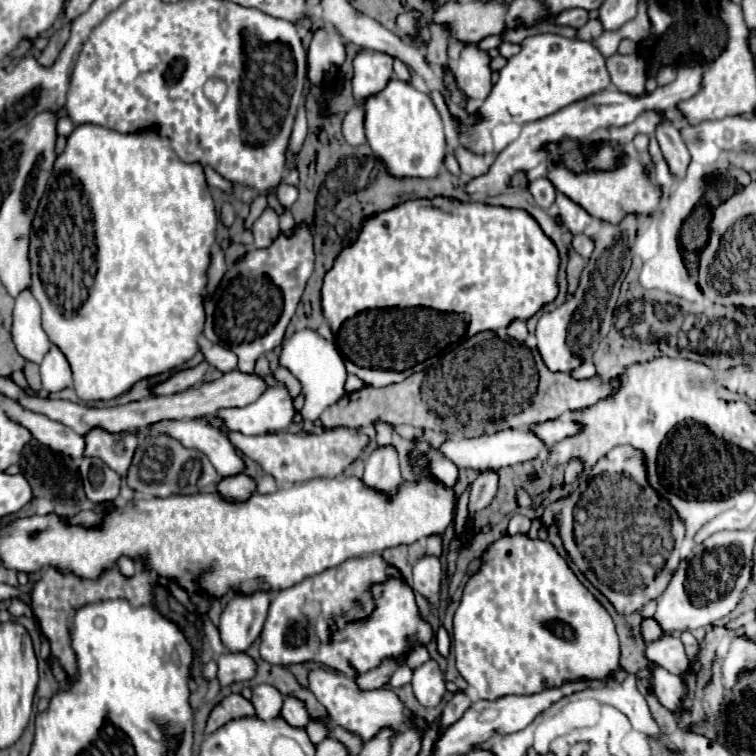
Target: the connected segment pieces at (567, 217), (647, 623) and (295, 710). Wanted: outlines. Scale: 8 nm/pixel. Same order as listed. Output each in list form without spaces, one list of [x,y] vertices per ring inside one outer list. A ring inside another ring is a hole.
[[[564,194],[556,196],[556,206],[570,232],[584,232],[584,228],[594,220],[592,216],[588,216],[588,212],[584,212],[584,208],[580,208],[576,202],[572,202]]]
[[[642,618],[640,626],[638,626],[638,632],[640,632],[640,638],[644,642],[654,642],[654,640],[664,636],[664,630],[660,628],[660,624],[656,624],[654,618]]]
[[[286,696],[284,698],[284,708],[282,708],[280,714],[288,724],[292,724],[296,728],[304,728],[308,724],[308,720],[310,720],[306,704],[302,700],[294,698],[294,696]]]

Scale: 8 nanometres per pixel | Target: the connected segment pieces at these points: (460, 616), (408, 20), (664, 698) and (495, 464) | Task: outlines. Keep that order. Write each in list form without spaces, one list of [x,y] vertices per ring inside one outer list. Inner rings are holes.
[[[504,534],[496,542],[488,546],[488,550],[482,554],[480,570],[470,576],[470,580],[464,586],[464,594],[460,600],[460,606],[454,614],[454,654],[456,654],[456,668],[462,674],[462,678],[468,682],[468,686],[476,692],[476,698],[480,700],[498,700],[504,696],[532,696],[536,692],[544,692],[544,688],[560,688],[560,684],[566,684],[568,680],[596,680],[604,686],[616,686],[616,680],[612,680],[612,672],[620,672],[620,642],[614,628],[614,622],[608,614],[608,610],[596,600],[596,596],[578,580],[578,576],[572,572],[568,562],[560,556],[560,552],[548,542],[540,538],[530,538],[528,534]]]
[[[406,12],[406,14],[398,16],[398,28],[404,34],[416,34],[416,14],[414,12]]]
[[[656,668],[654,670],[654,694],[662,706],[666,706],[668,710],[678,710],[686,696],[686,688],[680,676],[664,668]]]
[[[504,430],[504,432],[496,432],[492,436],[478,436],[478,438],[450,438],[446,442],[442,442],[438,454],[442,458],[452,460],[458,468],[474,468],[474,470],[498,470],[504,466],[514,466],[518,462],[526,462],[532,460],[540,450],[544,448],[544,444],[532,434],[532,432],[518,432],[518,430]]]

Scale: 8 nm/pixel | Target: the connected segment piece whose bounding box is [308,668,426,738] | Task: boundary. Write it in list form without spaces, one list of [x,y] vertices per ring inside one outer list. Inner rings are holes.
[[[312,668],[308,672],[308,688],[316,694],[316,698],[328,710],[330,718],[336,724],[340,724],[352,732],[358,732],[362,738],[372,738],[382,726],[390,726],[390,728],[394,728],[394,732],[400,732],[402,726],[424,726],[426,728],[424,720],[418,720],[418,718],[408,720],[404,704],[388,688],[362,690],[352,678],[338,674],[338,672],[322,670],[322,668]]]

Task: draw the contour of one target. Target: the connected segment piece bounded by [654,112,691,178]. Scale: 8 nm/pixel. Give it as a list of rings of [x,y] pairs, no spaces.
[[[658,112],[662,118],[660,118],[660,124],[654,132],[658,144],[660,144],[660,150],[670,166],[672,172],[676,172],[678,177],[684,177],[684,172],[687,171],[688,164],[690,163],[690,156],[688,156],[688,150],[686,150],[686,144],[682,140],[682,134],[678,130],[678,126],[674,122],[670,122],[668,118],[664,118],[662,112]]]

